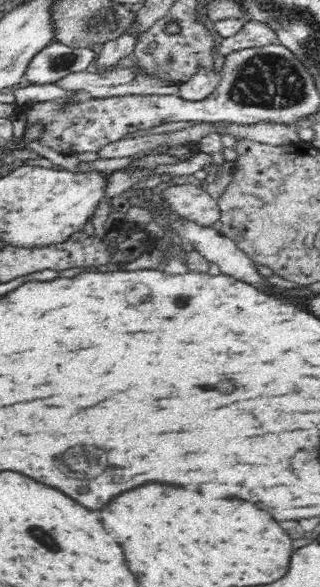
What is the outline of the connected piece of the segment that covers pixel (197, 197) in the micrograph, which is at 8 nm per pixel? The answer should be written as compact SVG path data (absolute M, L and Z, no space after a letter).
M193 184L170 185L163 190L165 201L171 205L174 215L207 227L220 221L220 207L208 191Z

